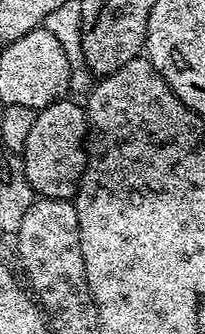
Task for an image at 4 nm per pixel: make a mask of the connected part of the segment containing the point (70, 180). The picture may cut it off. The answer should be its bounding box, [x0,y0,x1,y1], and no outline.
[21,99,88,201]

